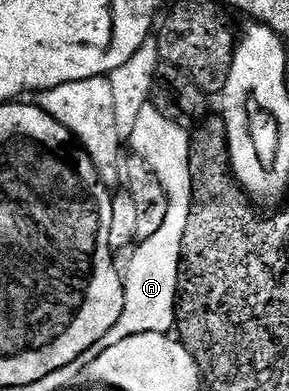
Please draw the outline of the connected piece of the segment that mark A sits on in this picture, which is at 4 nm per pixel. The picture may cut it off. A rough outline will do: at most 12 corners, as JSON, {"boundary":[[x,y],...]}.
{"boundary":[[152,102],[128,140],[166,193],[163,223],[124,267],[123,313],[71,365],[131,335],[169,334],[192,206],[189,130]]}

